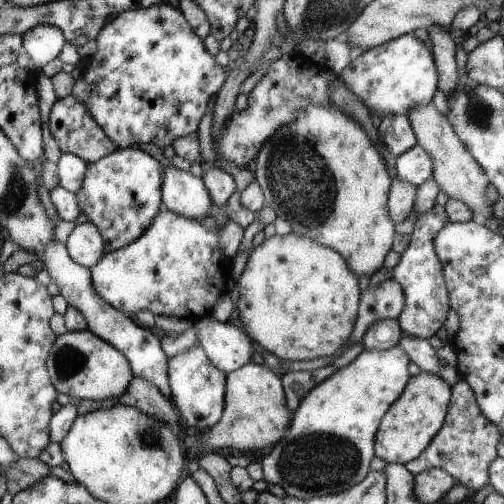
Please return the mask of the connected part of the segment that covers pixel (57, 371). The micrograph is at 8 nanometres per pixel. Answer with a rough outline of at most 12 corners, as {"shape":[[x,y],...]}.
{"shape":[[88,329],[56,335],[47,369],[57,391],[120,398],[126,355]]}

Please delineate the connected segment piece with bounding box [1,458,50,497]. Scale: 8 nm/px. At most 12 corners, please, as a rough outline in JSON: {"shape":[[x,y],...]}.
{"shape":[[21,458],[6,468],[8,491],[21,490],[50,476],[39,458]]}

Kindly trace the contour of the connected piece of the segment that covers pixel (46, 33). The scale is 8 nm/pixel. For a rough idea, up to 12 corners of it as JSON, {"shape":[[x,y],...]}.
{"shape":[[42,24],[23,34],[22,50],[41,71],[66,35]]}

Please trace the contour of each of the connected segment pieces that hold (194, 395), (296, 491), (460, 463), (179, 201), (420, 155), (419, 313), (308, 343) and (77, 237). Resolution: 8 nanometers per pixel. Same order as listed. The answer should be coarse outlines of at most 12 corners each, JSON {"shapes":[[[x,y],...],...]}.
{"shapes":[[[200,344],[167,375],[182,424],[205,432],[223,417],[227,375]],[[400,344],[315,385],[263,480],[306,500],[363,481],[410,382]],[[451,386],[443,428],[413,475],[445,470],[479,492],[489,484],[503,431],[475,390]],[[168,166],[163,210],[204,220],[212,199],[203,178]],[[419,144],[398,156],[399,178],[416,185],[430,179],[430,154]],[[435,204],[417,216],[392,269],[404,334],[428,340],[450,310],[435,238],[448,224]],[[289,233],[251,247],[235,318],[264,350],[338,354],[360,286]],[[77,224],[65,243],[71,258],[89,269],[107,241],[96,226]]]}

